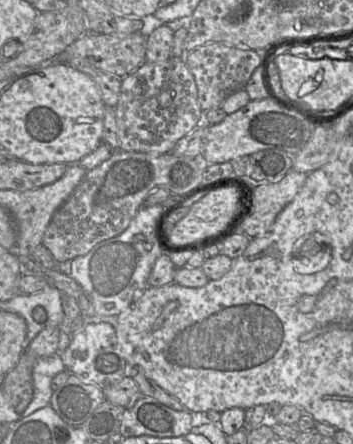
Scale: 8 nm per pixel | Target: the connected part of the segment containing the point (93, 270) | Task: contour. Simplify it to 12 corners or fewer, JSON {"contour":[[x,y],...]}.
{"contour":[[143,206],[121,234],[71,260],[95,316],[118,316],[163,254]]}

